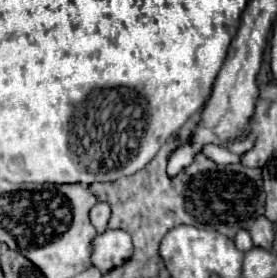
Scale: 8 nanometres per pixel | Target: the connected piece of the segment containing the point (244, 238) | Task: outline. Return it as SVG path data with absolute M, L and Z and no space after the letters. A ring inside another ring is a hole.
M239 229L237 235L235 235L235 245L239 247L239 251L249 251L253 247L253 241L251 241L251 235L247 229Z

